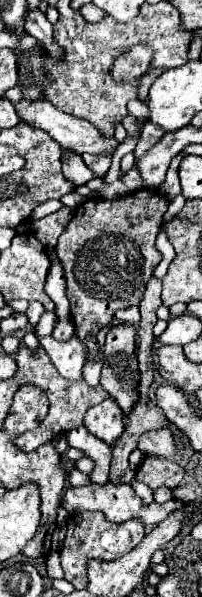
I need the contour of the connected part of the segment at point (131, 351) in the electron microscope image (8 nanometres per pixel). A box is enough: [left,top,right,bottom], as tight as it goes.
[100,324,140,414]

